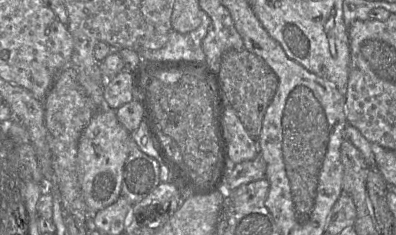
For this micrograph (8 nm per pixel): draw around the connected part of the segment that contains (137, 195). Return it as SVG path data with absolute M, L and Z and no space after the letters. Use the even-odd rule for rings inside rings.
M130 135L121 195L135 205L148 196L160 183L160 168L157 161L140 151Z

